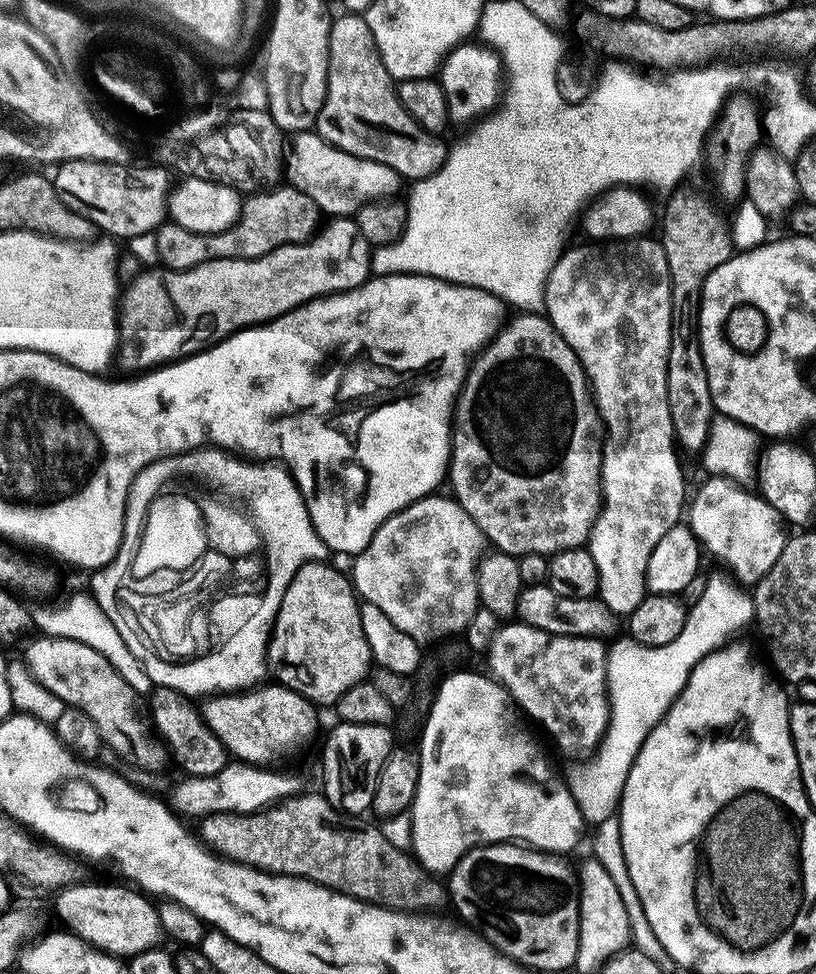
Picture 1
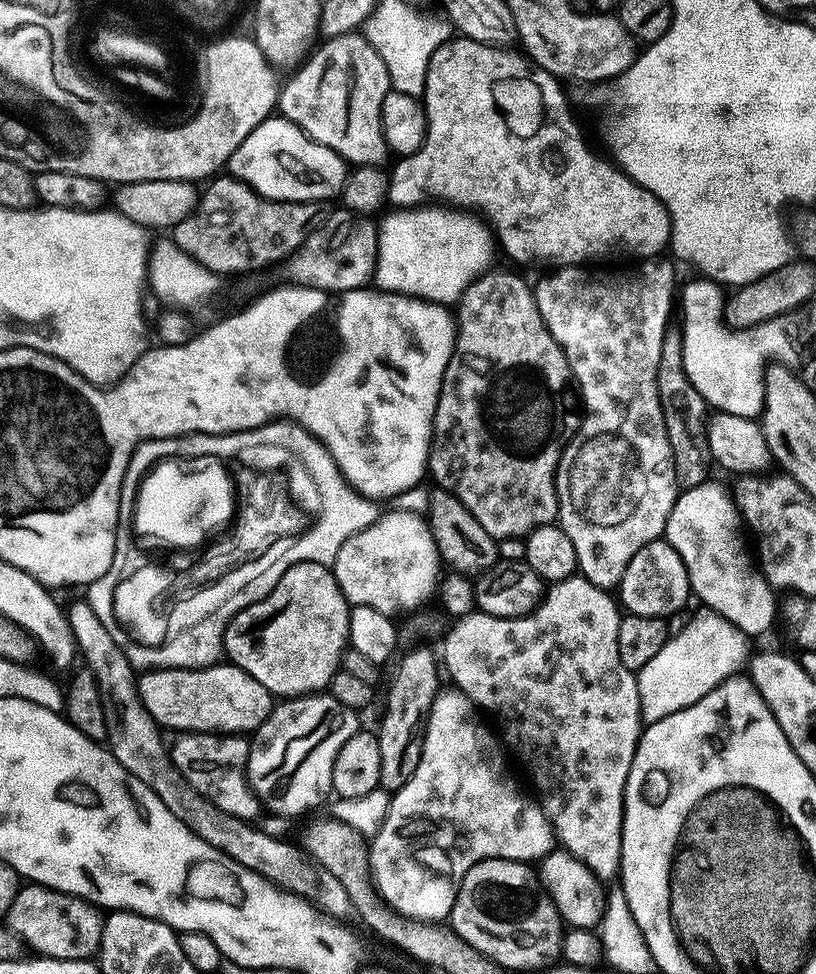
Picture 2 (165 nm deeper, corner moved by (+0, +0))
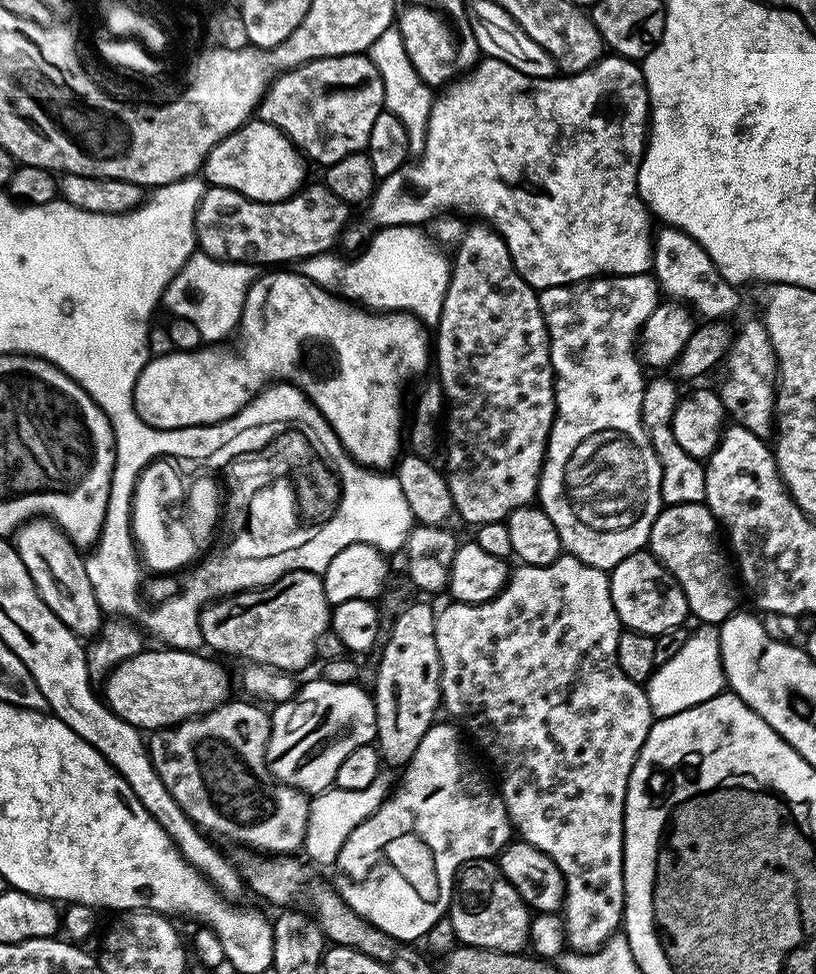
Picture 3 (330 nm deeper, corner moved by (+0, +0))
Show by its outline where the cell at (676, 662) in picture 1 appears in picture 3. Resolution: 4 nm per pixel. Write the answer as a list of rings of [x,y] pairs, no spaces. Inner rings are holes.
[[[700,626],[697,629],[697,632],[689,635],[682,650],[678,650],[678,654],[674,654],[674,658],[665,664],[659,665],[647,682],[646,691],[653,717],[682,714],[682,710],[690,710],[690,706],[698,706],[725,691],[719,631],[712,626]]]

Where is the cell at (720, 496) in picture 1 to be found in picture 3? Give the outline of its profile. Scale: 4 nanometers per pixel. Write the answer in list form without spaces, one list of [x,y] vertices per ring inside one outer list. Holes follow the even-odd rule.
[[[670,504],[661,507],[650,530],[648,548],[680,584],[688,603],[688,611],[704,626],[719,626],[726,617],[737,611],[732,580],[728,577],[730,560],[725,549],[716,541],[718,525],[707,504]]]

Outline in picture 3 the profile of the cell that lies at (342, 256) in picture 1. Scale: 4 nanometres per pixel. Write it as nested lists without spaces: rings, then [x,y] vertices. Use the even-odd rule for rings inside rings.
[[[605,54],[586,70],[571,74],[557,74],[543,80],[522,74],[522,70],[514,70],[514,66],[506,66],[506,62],[498,62],[498,58],[484,56],[479,63],[457,76],[441,92],[444,93],[441,96],[439,93],[433,99],[432,109],[428,115],[424,149],[403,168],[394,170],[394,174],[390,174],[377,183],[371,200],[366,204],[369,225],[364,220],[358,221],[357,224],[352,222],[345,227],[342,233],[342,248],[344,244],[345,253],[359,252],[369,237],[373,235],[374,230],[387,228],[394,224],[422,226],[426,220],[431,221],[437,214],[451,213],[448,211],[453,208],[456,212],[473,212],[476,218],[492,227],[506,242],[510,250],[510,258],[518,274],[529,286],[537,290],[563,284],[577,284],[580,280],[591,280],[593,276],[645,274],[651,269],[654,220],[636,189],[638,170],[644,157],[644,145],[650,131],[650,105],[644,81],[644,70],[637,61],[615,54]]]

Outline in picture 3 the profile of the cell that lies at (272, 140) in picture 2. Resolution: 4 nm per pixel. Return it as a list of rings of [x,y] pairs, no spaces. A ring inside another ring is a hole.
[[[259,118],[245,119],[243,126],[238,130],[231,132],[226,138],[222,138],[222,142],[218,142],[210,154],[204,160],[202,176],[211,187],[225,188],[226,190],[234,190],[238,194],[242,194],[251,200],[258,202],[278,202],[296,195],[301,188],[305,187],[306,180],[304,175],[307,174],[309,165],[306,163],[306,157],[286,133],[278,130],[270,122]]]

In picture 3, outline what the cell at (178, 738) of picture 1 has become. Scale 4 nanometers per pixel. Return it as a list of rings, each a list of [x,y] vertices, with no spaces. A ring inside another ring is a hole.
[[[229,699],[192,720],[155,729],[146,740],[152,769],[158,778],[162,778],[174,802],[178,802],[178,806],[182,806],[197,828],[209,837],[221,836],[224,840],[233,840],[248,848],[265,848],[268,854],[299,853],[306,834],[309,797],[297,788],[279,782],[273,783],[273,788],[268,788],[270,773],[266,750],[270,738],[270,716],[267,711],[260,709],[263,707],[259,703],[239,699]]]

